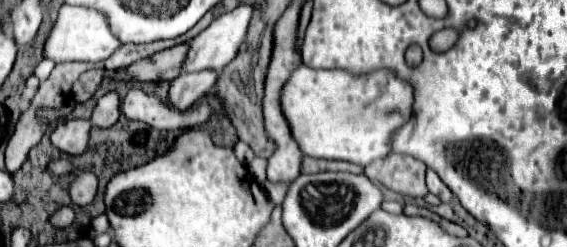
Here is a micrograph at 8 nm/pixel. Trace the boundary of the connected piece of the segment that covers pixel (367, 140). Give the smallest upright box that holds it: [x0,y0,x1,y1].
[283,65,413,167]

